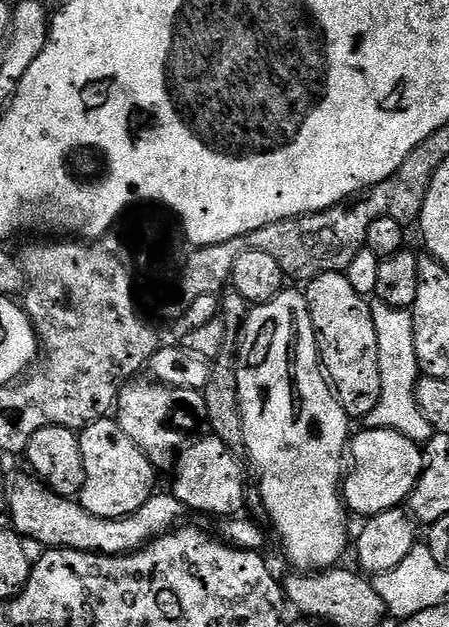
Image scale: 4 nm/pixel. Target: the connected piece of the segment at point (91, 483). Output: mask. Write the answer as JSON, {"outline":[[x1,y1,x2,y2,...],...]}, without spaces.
{"outline":[[113,418,97,420,80,429,79,435,85,459,85,481,79,493,82,506,91,510,91,514,99,514,99,518,123,518,139,510,155,492,155,469,149,455,123,434]]}

